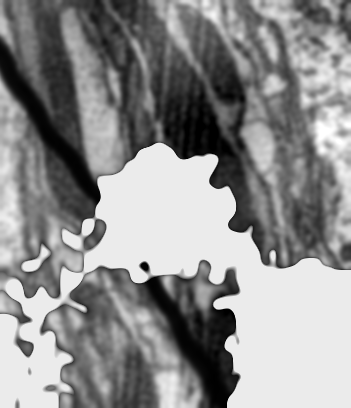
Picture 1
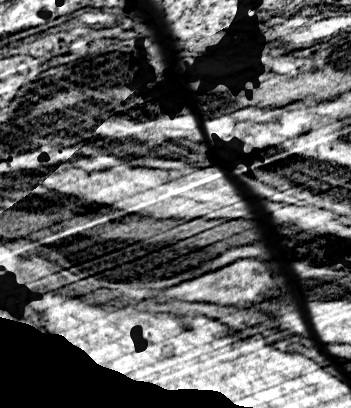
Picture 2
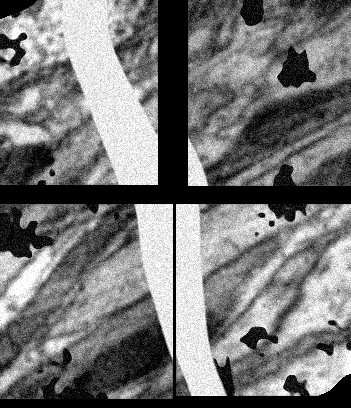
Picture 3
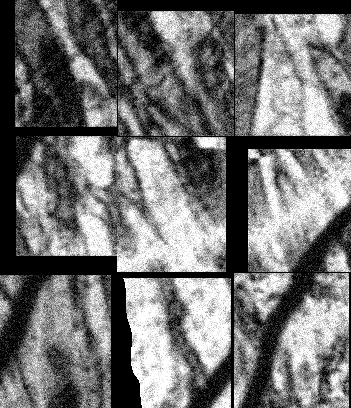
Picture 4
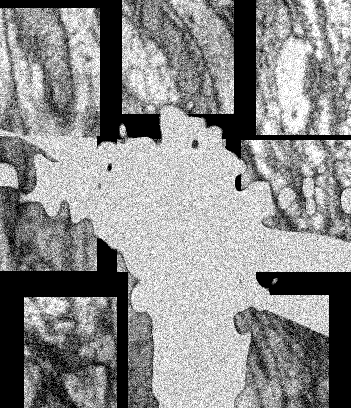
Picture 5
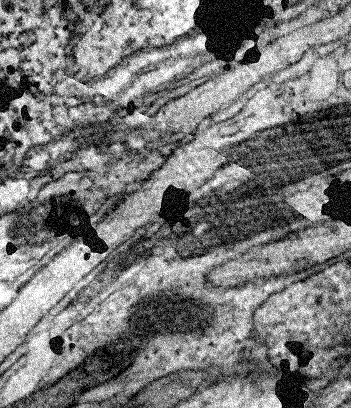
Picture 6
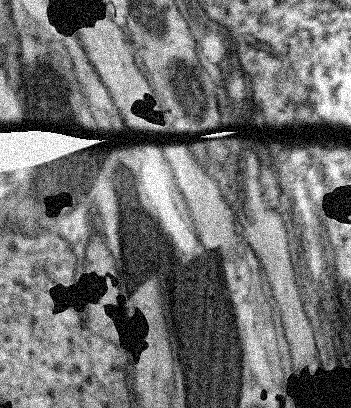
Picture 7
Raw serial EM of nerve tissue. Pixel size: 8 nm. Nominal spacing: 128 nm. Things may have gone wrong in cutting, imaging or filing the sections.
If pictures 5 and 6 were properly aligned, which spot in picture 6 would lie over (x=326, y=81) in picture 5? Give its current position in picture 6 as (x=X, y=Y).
(x=97, y=119)

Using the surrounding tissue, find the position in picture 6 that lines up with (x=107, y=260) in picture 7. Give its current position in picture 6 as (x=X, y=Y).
(x=262, y=254)

